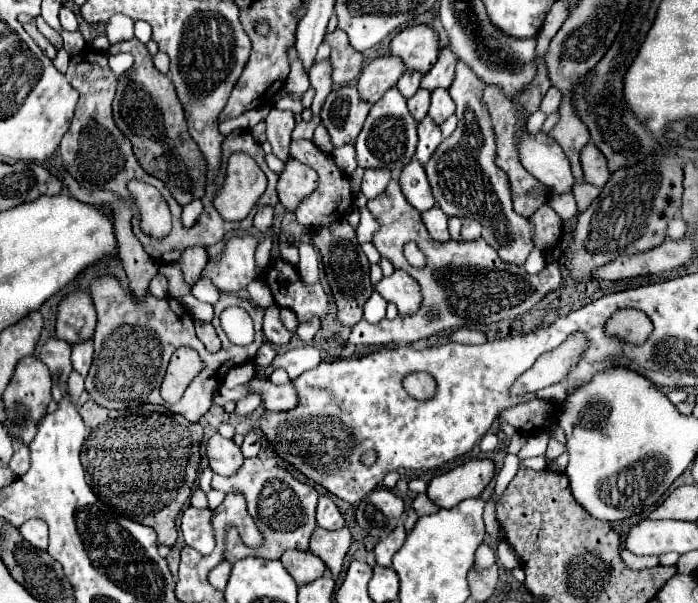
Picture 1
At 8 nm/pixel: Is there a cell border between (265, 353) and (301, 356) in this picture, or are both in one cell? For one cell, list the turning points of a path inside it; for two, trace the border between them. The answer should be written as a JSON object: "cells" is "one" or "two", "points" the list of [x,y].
{"cells":"two","points":[[262,371],[273,362],[274,358],[277,355]]}

